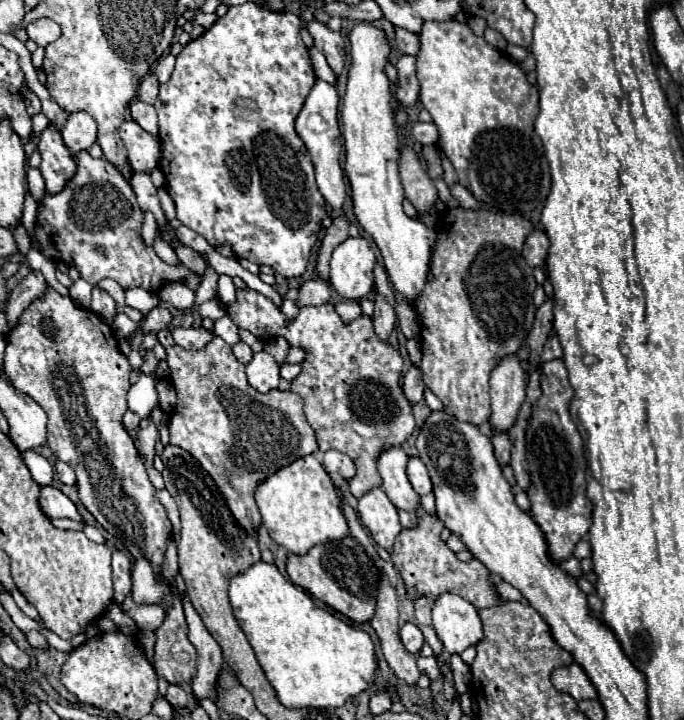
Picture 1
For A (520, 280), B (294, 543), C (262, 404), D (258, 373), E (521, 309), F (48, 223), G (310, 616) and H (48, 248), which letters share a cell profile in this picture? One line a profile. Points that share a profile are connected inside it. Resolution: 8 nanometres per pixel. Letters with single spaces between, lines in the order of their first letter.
A E
B
C
D
F H
G

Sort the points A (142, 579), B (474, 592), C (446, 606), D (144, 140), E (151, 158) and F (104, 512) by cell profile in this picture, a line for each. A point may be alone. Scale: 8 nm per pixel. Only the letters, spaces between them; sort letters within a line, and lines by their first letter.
A
B
C
D E
F

